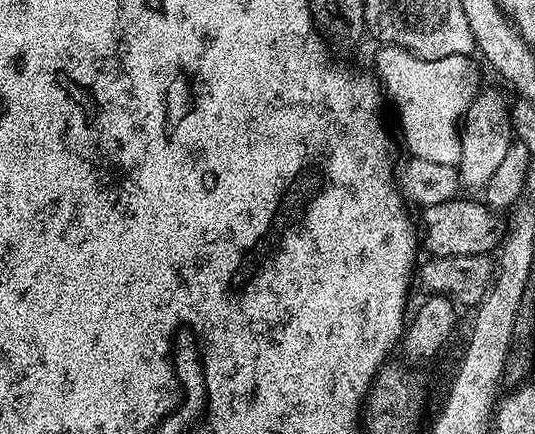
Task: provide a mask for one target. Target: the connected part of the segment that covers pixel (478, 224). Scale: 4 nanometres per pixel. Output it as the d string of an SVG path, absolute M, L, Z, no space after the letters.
M456 198L449 202L429 205L422 209L421 248L428 257L433 256L482 256L491 254L503 243L504 221L499 221L500 213L475 200Z

